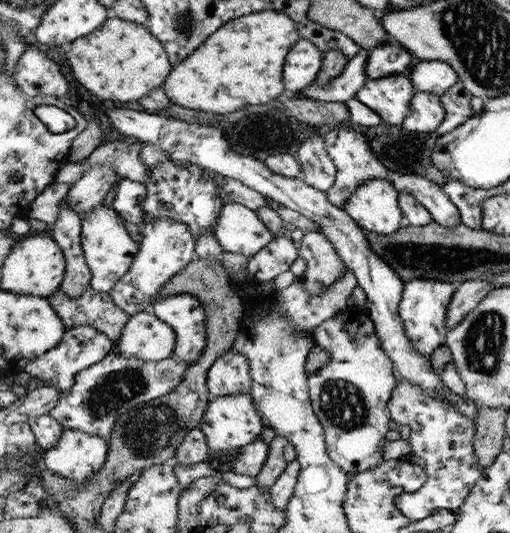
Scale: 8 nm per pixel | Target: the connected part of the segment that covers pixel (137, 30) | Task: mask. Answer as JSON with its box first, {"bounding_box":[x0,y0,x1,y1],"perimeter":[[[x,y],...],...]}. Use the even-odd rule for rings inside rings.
{"bounding_box":[68,16,173,103],"perimeter":[[[117,16],[109,18],[93,35],[77,39],[68,45],[75,74],[87,89],[103,99],[135,103],[165,85],[173,63],[168,48],[149,26]]]}

